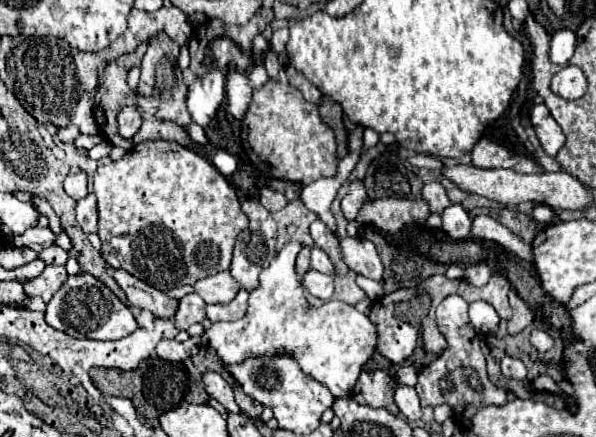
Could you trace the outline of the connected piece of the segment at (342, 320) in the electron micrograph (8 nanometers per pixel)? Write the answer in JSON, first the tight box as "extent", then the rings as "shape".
{"extent":[203,242,377,398],"shape":[[[289,242],[261,272],[261,286],[251,292],[247,314],[241,320],[213,322],[203,336],[215,348],[223,366],[241,364],[247,358],[291,354],[305,376],[327,386],[335,398],[347,398],[363,366],[375,352],[377,328],[355,306],[341,300],[329,300],[327,308],[313,308],[295,272],[295,256],[299,250],[301,246],[297,242]]]}

